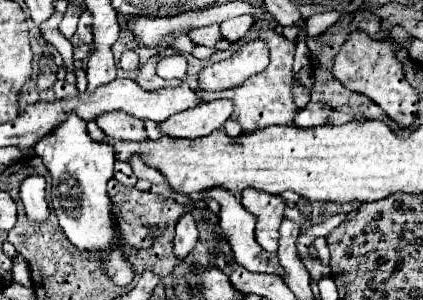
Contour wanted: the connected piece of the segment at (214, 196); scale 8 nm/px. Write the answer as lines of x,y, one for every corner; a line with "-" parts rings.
215,186
215,188
207,188
201,192
203,198
211,198
211,200
217,200
221,210
219,210
219,228
221,228
221,234
223,238
231,244
231,250
233,250
233,256
237,260
237,264
241,264
243,268
251,270
251,272
267,272
267,274
283,274
279,272
279,262
277,262
277,256
275,254
269,254
267,250
259,248
259,244
255,242
255,236
253,236
253,228
255,228
255,216
251,212
247,212
247,208
239,202
239,198
235,194
231,194
229,190
225,190
223,186

